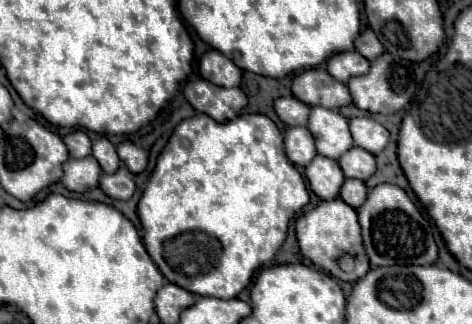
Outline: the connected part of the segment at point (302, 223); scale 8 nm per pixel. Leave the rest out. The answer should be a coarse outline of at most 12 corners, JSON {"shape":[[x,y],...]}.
{"shape":[[321,201],[297,219],[301,253],[355,283],[369,271],[357,213]]}

